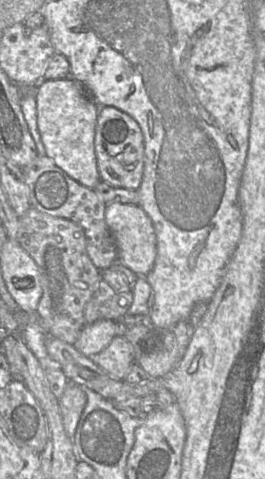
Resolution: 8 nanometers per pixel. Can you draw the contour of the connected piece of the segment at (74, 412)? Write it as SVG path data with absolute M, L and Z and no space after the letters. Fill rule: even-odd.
M69 383L59 399L60 412L66 435L73 439L80 417L86 406L87 395L76 383Z

